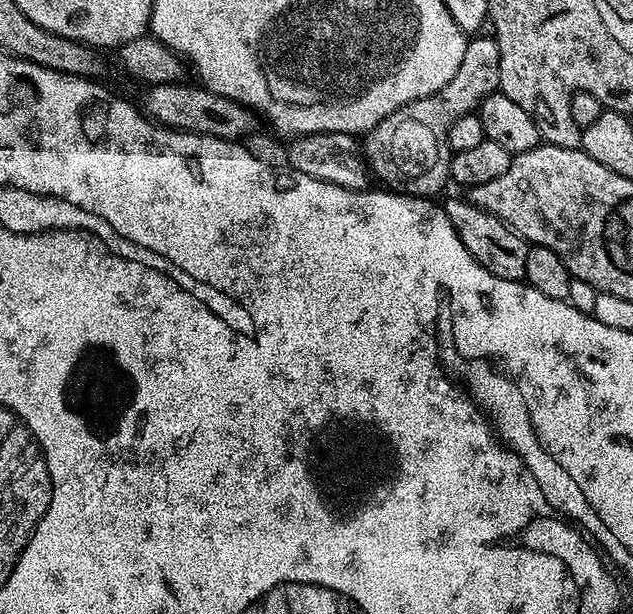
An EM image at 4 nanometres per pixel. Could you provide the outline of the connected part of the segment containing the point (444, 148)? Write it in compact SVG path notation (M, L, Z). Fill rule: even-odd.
M478 35L469 40L461 66L446 87L432 96L404 105L365 134L362 143L365 161L373 176L388 184L385 186L397 186L409 196L434 197L446 183L449 184L449 165L453 155L449 147L450 127L462 115L475 112L484 98L500 87L501 55L498 45L493 36L484 36Z

